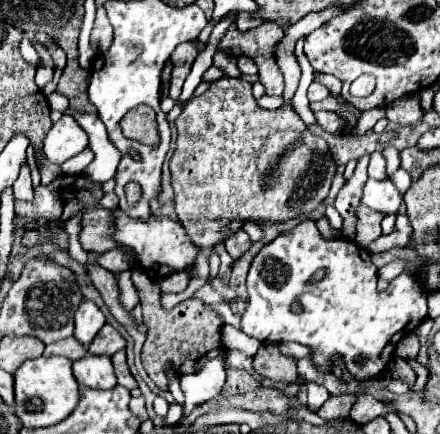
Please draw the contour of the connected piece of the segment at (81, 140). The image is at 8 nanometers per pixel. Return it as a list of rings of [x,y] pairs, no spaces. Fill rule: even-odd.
[[[62,116],[46,134],[42,142],[42,152],[46,158],[62,166],[68,158],[76,156],[88,146],[88,134],[76,124],[74,118]]]

